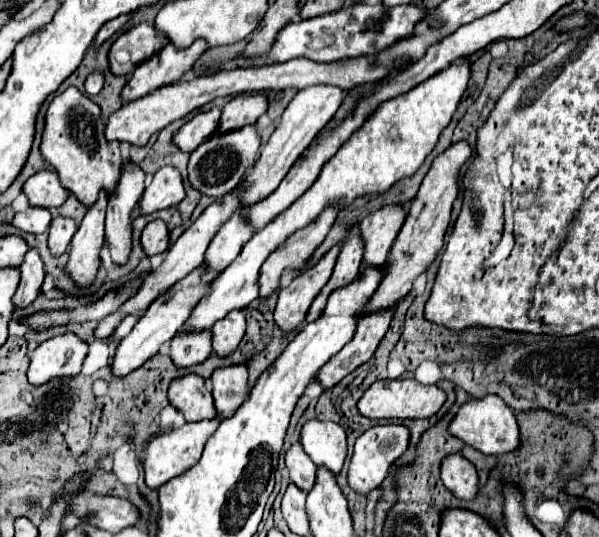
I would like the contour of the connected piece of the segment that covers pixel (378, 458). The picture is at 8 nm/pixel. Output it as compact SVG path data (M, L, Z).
M386 424L386 426L372 426L370 430L366 430L354 446L354 456L350 462L350 470L348 470L348 484L354 492L360 494L368 494L374 488L378 488L384 478L390 472L390 466L406 452L410 442L410 430L406 426L400 424Z

